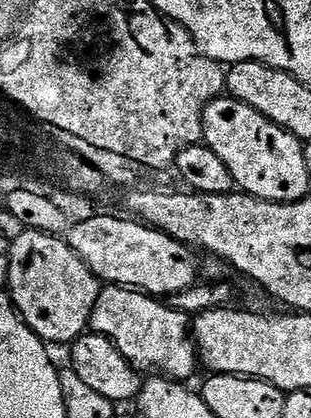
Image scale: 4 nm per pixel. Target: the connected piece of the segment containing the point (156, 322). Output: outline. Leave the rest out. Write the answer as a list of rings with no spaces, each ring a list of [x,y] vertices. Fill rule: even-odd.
[[[104,285],[97,296],[97,304],[91,313],[90,329],[94,333],[105,336],[120,352],[131,361],[131,365],[140,371],[154,372],[156,375],[172,380],[191,380],[195,369],[200,369],[201,363],[195,348],[192,327],[188,315],[175,311],[167,306],[166,301],[145,294],[141,290],[132,290],[126,286]]]

